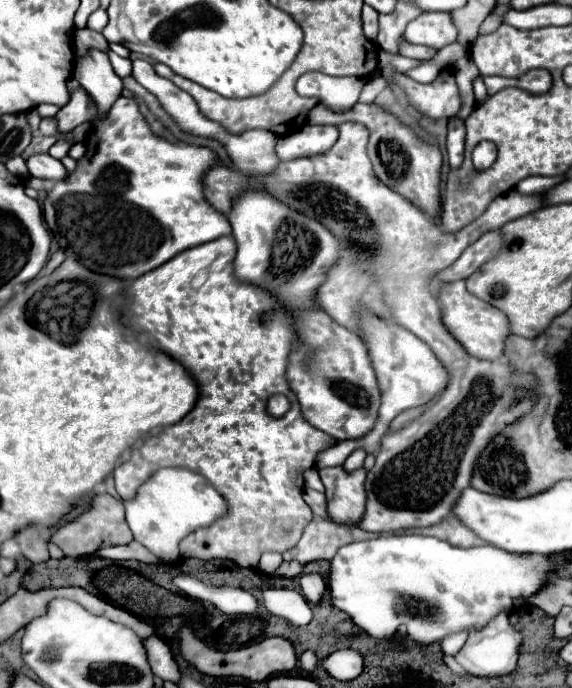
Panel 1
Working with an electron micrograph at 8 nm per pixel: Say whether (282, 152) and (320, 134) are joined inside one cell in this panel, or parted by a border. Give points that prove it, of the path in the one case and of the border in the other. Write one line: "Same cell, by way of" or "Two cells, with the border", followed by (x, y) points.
Same cell, by way of (302, 139)

